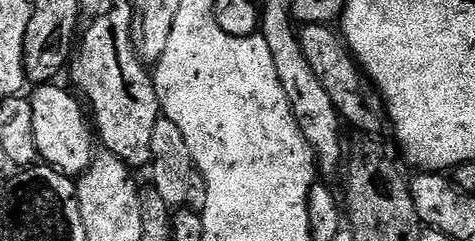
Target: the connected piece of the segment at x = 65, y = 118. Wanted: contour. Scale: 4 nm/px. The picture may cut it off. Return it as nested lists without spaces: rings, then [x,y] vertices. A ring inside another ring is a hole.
[[[54,82],[39,84],[33,89],[34,93],[29,93],[28,96],[32,106],[34,133],[36,133],[36,150],[39,157],[57,172],[77,178],[86,172],[90,163],[93,162],[96,155],[96,140],[92,135],[91,121],[79,97],[73,91],[65,92],[57,86],[58,84]]]

